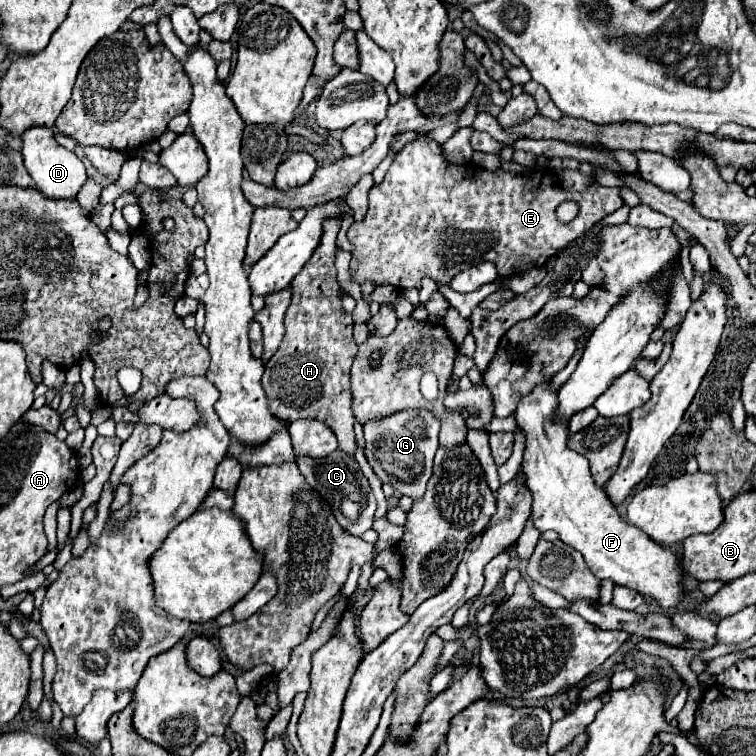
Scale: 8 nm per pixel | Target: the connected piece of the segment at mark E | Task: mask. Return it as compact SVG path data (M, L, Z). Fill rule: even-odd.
M420 134L420 138L412 142L412 146L404 146L404 150L394 158L384 182L370 190L370 206L366 218L352 224L348 230L348 240L356 246L356 250L352 252L350 268L358 284L370 280L376 286L392 284L400 290L420 288L420 280L426 274L430 274L436 282L448 284L460 270L478 266L486 260L496 264L502 278L526 272L536 266L542 268L564 246L576 240L576 236L623 205L618 187L600 186L594 180L584 192L562 190L558 176L554 176L546 166L538 168L538 174L532 172L524 178L518 172L508 172L502 168L492 171L471 163L452 164L440 152L442 150L436 142L428 142L426 134ZM564 200L574 200L578 204L578 214L568 224L560 222L556 216L556 208Z

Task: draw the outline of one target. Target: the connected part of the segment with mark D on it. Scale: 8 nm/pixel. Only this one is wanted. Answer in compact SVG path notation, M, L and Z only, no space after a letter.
M42 126L28 128L22 134L22 156L28 174L34 178L38 190L48 198L76 198L82 184L88 180L82 160L74 152L60 146L54 138L54 130L50 128L42 128Z

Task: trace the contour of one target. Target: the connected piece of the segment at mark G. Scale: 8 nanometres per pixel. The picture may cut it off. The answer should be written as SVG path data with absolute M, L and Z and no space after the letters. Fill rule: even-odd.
M426 408L400 410L380 420L368 420L364 424L366 460L382 482L394 486L394 490L418 500L424 496L426 482L432 474L432 460L438 448L440 420Z

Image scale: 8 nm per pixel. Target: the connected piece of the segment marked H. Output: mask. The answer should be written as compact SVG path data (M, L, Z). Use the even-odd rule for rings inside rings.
M338 220L324 222L324 238L300 274L292 280L292 304L284 318L284 340L276 354L268 360L262 386L268 394L270 412L290 424L300 418L322 420L338 436L340 448L354 456L354 414L350 390L350 366L358 352L352 338L352 316L344 312L340 302L340 286L336 280L336 234Z

